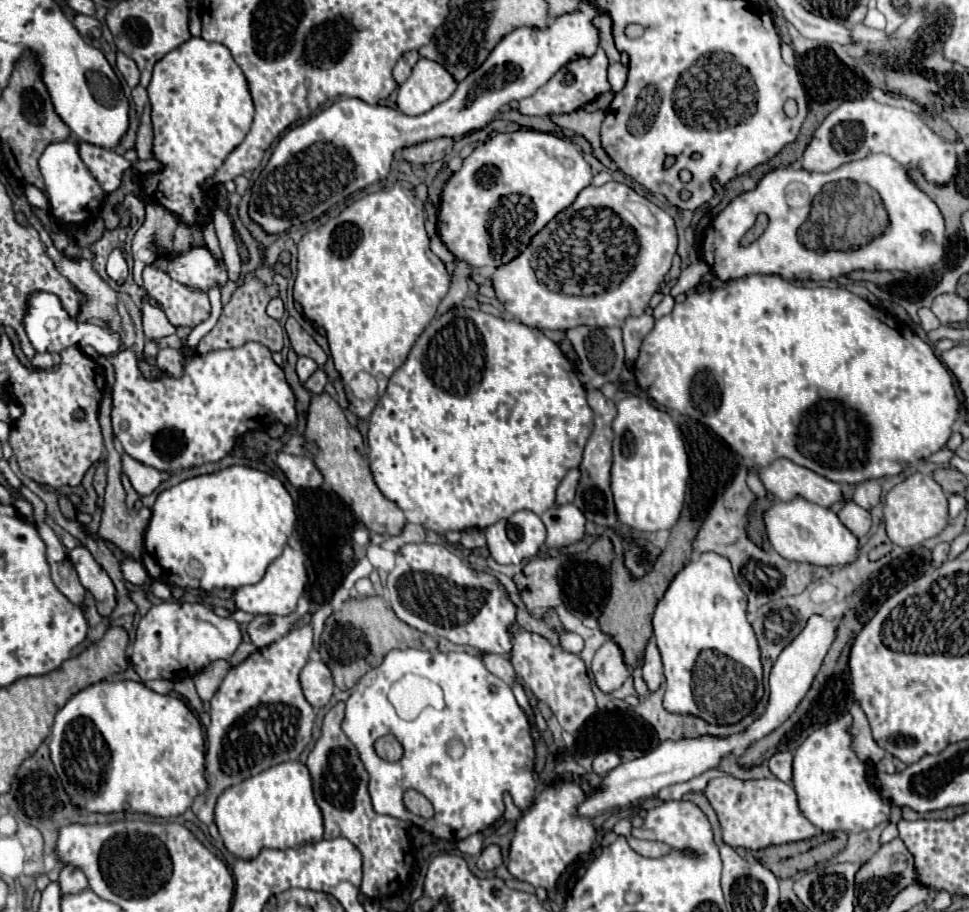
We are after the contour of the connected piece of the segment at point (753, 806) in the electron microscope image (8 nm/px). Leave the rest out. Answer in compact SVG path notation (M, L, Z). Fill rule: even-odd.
M719 776L707 784L705 796L717 812L723 828L723 842L733 848L761 850L773 844L807 840L817 834L817 828L799 810L793 786L777 778L741 782L731 776Z

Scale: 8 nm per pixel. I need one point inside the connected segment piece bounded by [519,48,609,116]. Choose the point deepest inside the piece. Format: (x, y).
(571, 88)

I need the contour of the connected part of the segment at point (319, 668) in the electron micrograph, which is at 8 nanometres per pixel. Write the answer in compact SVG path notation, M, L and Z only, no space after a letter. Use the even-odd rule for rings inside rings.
M307 662L301 670L301 688L313 708L323 708L333 696L333 674L325 662Z

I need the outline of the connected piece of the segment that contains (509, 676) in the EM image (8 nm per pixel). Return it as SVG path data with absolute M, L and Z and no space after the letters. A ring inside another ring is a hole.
M485 654L483 656L483 662L487 666L487 670L491 674L495 674L497 678L501 678L505 684L513 686L517 682L517 672L513 668L513 664L505 658L505 656L499 656L499 654Z

